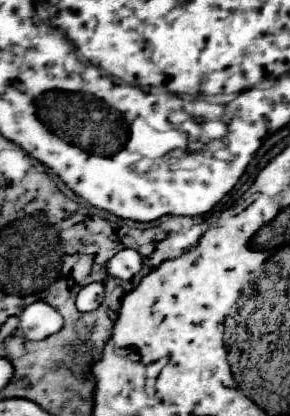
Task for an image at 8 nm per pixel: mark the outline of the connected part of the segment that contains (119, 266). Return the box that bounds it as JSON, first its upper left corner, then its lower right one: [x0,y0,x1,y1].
[107,250,143,280]

